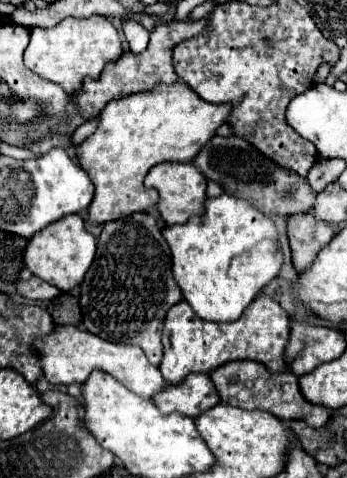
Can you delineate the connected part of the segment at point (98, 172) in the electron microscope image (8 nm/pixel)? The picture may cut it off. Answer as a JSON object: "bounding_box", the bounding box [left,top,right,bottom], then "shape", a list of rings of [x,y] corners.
{"bounding_box":[77,83,231,225],"shape":[[[185,83],[155,85],[149,91],[133,93],[133,95],[109,101],[99,115],[99,125],[95,133],[77,147],[79,167],[87,171],[87,175],[91,177],[95,185],[95,197],[87,209],[87,221],[95,225],[105,225],[109,221],[119,221],[131,213],[147,211],[149,207],[153,207],[159,195],[155,189],[147,191],[143,187],[143,179],[149,173],[149,169],[163,161],[189,163],[199,153],[199,149],[207,143],[207,139],[215,135],[217,127],[223,125],[229,111],[231,111],[231,105],[211,105],[199,99],[199,95],[195,95],[195,91],[191,91]]]}

